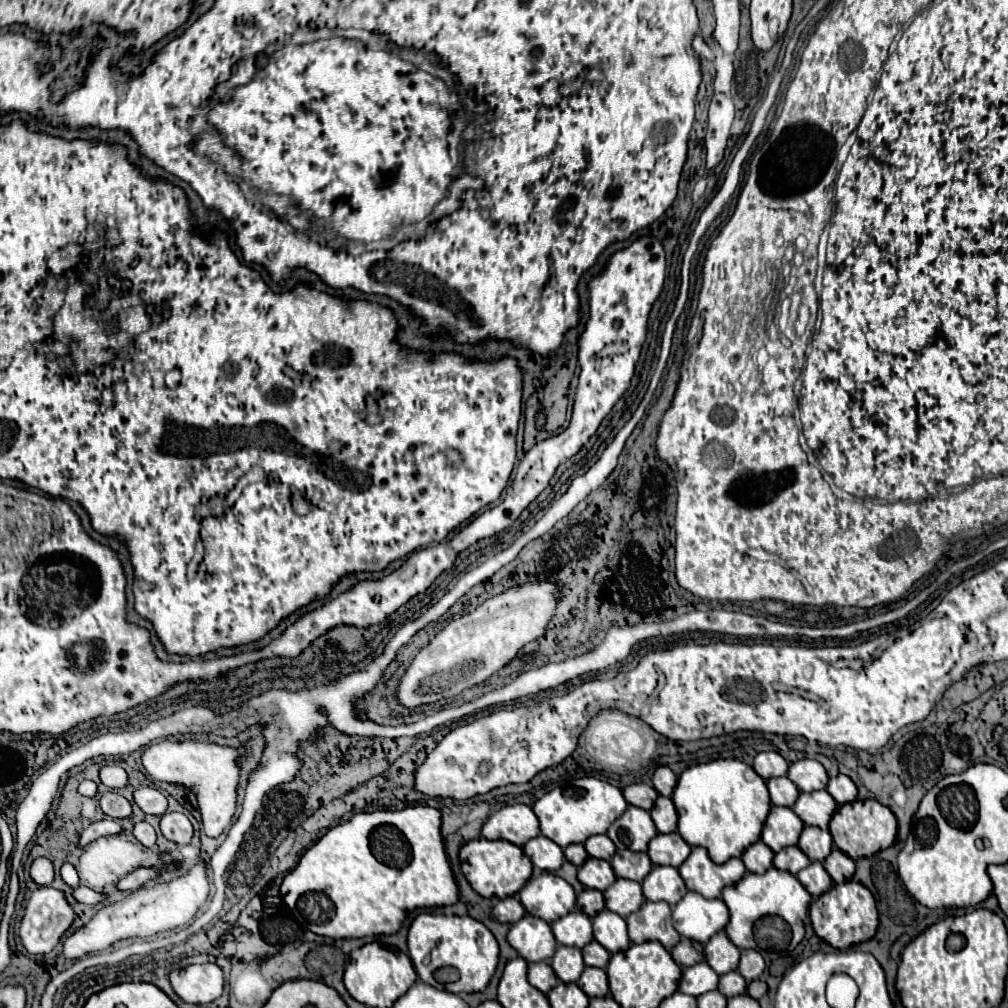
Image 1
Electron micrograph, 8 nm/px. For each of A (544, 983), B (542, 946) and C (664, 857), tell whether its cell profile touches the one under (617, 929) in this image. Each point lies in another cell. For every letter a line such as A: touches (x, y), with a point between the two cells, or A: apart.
A: apart
B: apart
C: apart

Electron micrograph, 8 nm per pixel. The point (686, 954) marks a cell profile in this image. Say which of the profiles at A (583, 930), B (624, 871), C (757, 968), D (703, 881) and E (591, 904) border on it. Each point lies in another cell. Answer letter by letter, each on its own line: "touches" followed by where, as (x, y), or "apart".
A: apart
B: apart
C: apart
D: apart
E: apart

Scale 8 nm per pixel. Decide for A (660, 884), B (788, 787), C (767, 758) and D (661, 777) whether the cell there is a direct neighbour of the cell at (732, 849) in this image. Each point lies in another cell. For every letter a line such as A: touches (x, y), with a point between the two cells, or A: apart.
A: apart
B: touches (768, 793)
C: touches (757, 773)
D: touches (674, 786)

